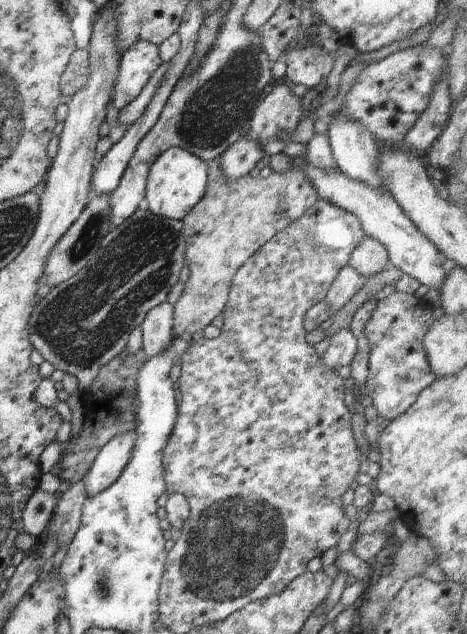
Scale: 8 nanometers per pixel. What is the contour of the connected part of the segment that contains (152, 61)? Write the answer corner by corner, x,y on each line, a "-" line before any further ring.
145,40
134,43
118,63
112,105
119,111
133,101
163,63
158,45

